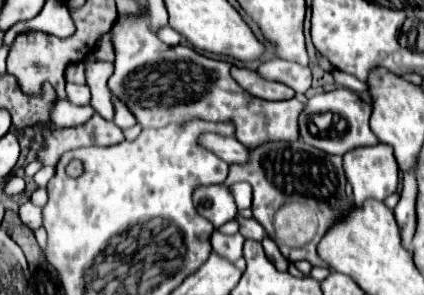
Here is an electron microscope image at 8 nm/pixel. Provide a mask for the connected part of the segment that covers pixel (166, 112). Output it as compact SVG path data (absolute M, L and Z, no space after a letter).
M128 18L116 20L112 26L116 68L108 80L112 96L128 106L142 128L164 128L168 124L184 126L190 120L232 122L236 126L236 140L246 148L258 148L268 142L298 140L298 114L302 102L296 98L270 102L248 94L232 78L232 64L226 60L212 60L188 46L166 46L152 36L146 22Z

